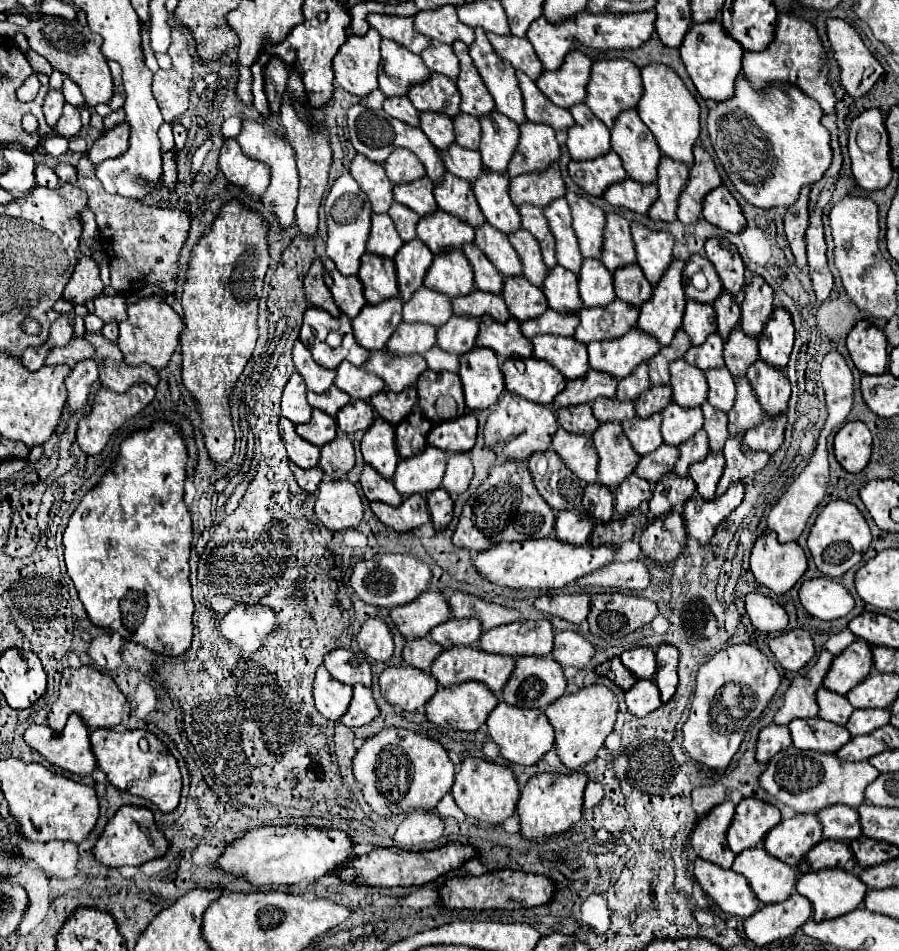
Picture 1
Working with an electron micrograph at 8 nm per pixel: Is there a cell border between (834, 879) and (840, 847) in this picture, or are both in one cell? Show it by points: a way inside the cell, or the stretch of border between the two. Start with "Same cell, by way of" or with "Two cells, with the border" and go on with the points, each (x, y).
Two cells, with the border (798, 875), (808, 874), (809, 872), (816, 872), (819, 870), (835, 868), (851, 871)

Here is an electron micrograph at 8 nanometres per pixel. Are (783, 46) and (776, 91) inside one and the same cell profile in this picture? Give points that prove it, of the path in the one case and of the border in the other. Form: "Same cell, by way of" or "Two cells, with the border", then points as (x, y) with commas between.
Two cells, with the border (742, 73), (745, 73), (750, 83), (758, 89), (764, 88), (771, 82), (788, 82), (789, 84), (797, 85), (807, 96), (817, 100), (824, 113)

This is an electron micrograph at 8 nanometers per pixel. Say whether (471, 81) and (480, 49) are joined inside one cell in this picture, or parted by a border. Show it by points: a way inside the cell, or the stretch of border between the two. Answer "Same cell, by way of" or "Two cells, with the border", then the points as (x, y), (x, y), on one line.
Two cells, with the border (469, 45), (469, 56), (473, 59), (473, 64), (479, 71), (487, 90), (493, 96), (495, 109)

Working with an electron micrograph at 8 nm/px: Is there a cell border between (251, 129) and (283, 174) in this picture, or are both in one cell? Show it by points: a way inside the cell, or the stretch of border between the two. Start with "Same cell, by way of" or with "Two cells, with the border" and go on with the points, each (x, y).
Same cell, by way of (269, 151)

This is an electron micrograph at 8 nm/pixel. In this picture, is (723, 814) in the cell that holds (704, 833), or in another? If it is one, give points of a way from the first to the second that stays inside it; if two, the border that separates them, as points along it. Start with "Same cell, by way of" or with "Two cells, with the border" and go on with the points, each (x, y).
Same cell, by way of (717, 829)

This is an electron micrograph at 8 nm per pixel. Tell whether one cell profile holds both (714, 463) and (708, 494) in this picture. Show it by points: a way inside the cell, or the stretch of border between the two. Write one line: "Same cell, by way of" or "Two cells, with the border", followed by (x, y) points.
Same cell, by way of (711, 479)

